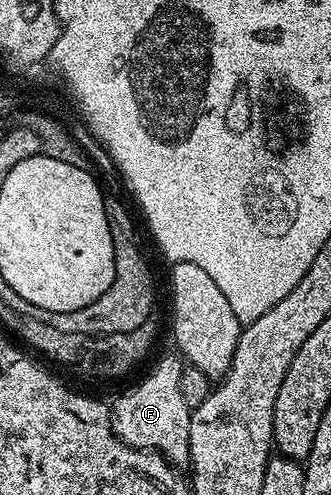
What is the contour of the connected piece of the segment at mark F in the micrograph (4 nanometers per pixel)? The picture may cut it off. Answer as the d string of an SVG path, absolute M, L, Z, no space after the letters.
M173 354L160 360L148 376L144 376L129 392L124 392L116 401L111 401L112 429L122 442L132 448L155 450L173 466L188 464L190 458L191 411L178 390L178 378L182 378L185 365L179 355Z

